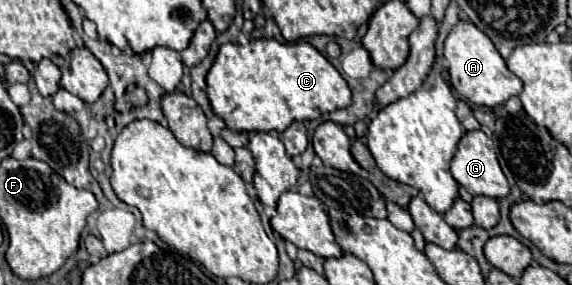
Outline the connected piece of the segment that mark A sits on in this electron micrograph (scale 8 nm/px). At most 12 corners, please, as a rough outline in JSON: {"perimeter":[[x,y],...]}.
{"perimeter":[[457,22],[443,44],[455,92],[501,106],[523,90],[493,42]]}

